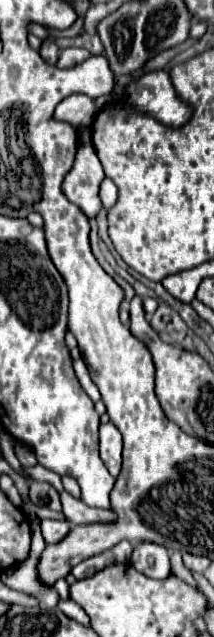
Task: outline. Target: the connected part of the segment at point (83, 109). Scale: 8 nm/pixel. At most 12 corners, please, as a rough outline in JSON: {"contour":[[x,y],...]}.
{"contour":[[72,94],[56,106],[56,118],[74,128],[96,116],[92,98]]}

